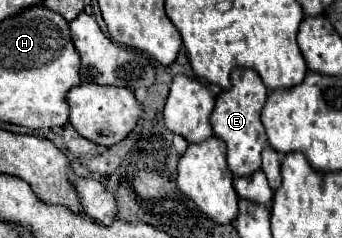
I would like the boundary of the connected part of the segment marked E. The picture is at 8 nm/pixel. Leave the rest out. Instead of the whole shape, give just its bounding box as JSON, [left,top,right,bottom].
[210,68,268,176]

